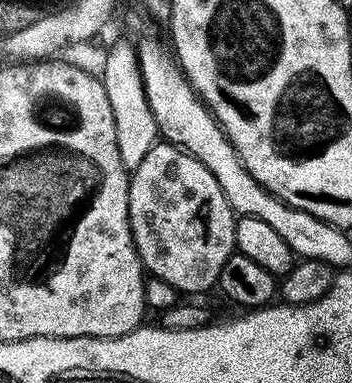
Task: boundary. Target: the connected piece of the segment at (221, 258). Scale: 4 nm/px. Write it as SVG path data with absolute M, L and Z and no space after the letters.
M156 143L145 162L130 173L129 222L137 254L150 275L169 282L180 294L214 289L221 266L235 251L235 211L229 206L217 178L182 148Z

